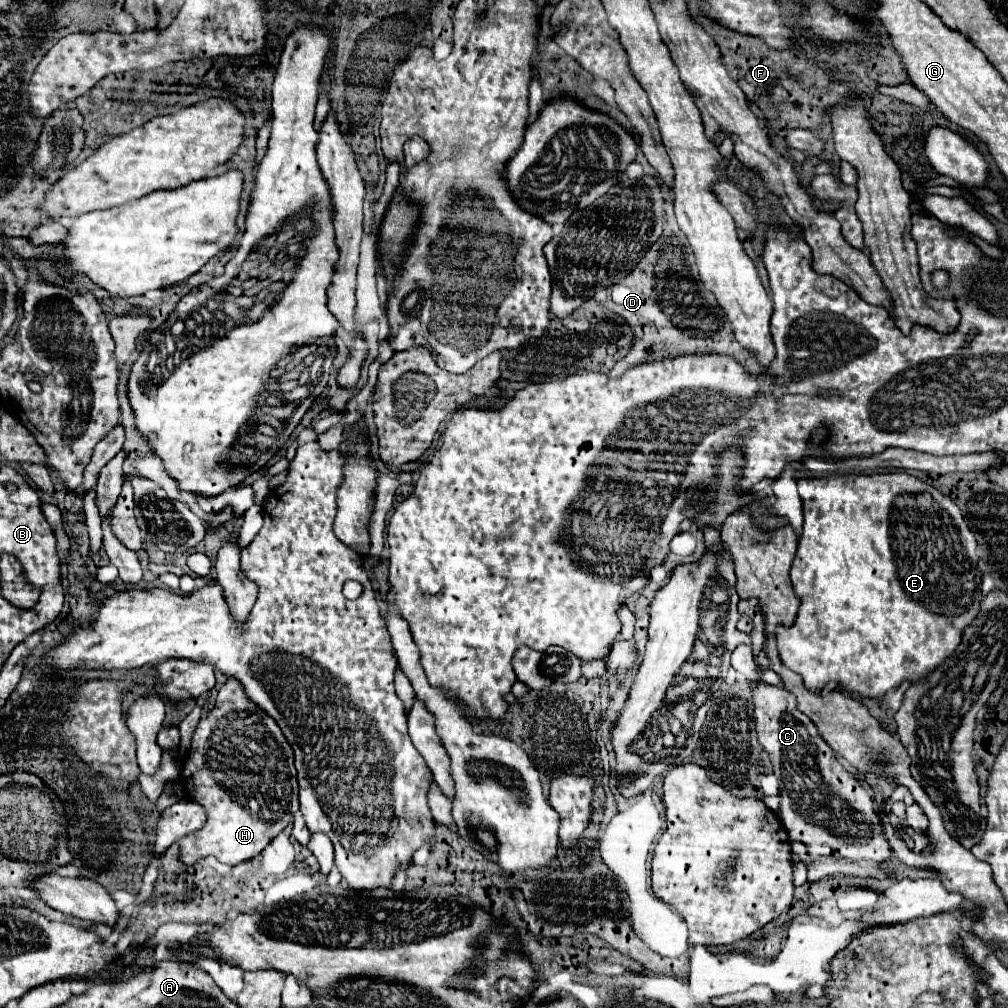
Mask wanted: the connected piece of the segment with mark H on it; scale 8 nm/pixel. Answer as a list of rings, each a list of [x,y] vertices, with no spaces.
[[[227,677],[225,685],[221,685],[219,689],[213,711],[207,717],[199,719],[191,739],[191,749],[181,763],[179,775],[187,795],[195,803],[203,805],[207,813],[207,821],[199,831],[193,831],[177,841],[179,861],[183,865],[193,865],[207,855],[213,855],[215,859],[231,867],[249,861],[259,855],[271,843],[271,839],[293,821],[293,813],[299,809],[299,785],[293,765],[293,749],[275,719],[263,713],[263,709],[259,709],[259,705],[255,705],[247,697],[247,693],[243,693],[243,685],[239,685],[235,677]]]

